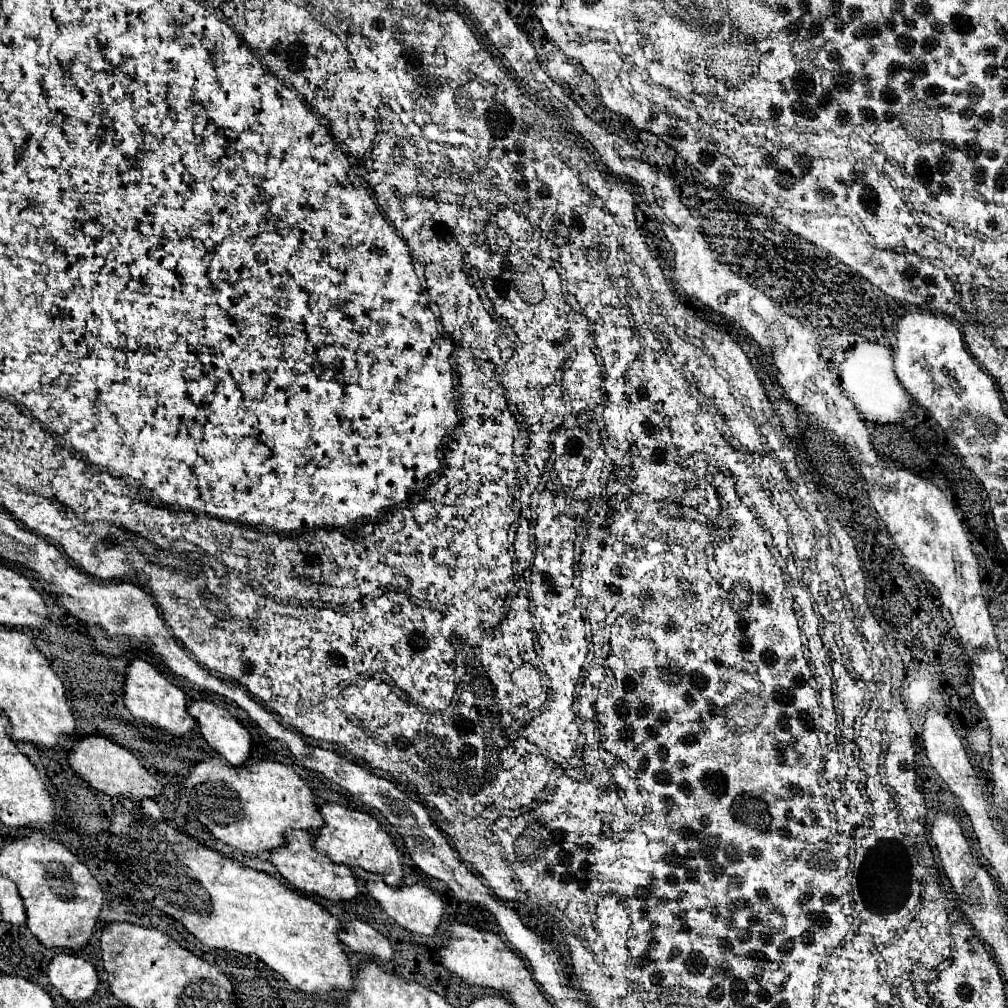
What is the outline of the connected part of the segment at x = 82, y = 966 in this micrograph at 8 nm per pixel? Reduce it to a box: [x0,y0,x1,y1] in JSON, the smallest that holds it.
[47,952,99,1000]

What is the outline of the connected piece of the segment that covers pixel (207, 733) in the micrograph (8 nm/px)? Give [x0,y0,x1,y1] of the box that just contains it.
[187,700,253,766]

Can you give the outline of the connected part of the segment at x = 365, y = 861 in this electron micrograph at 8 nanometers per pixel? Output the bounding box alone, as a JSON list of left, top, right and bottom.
[313,804,403,888]

